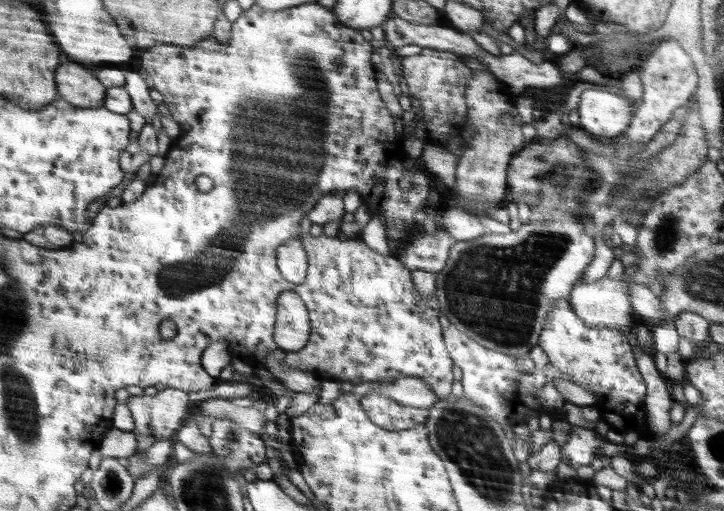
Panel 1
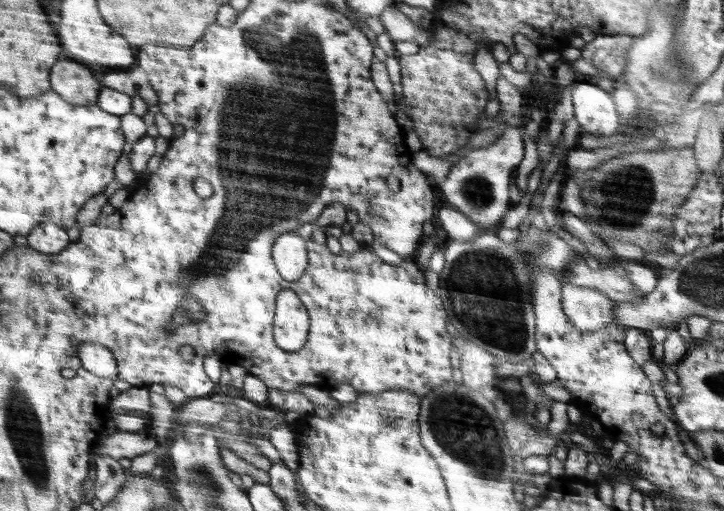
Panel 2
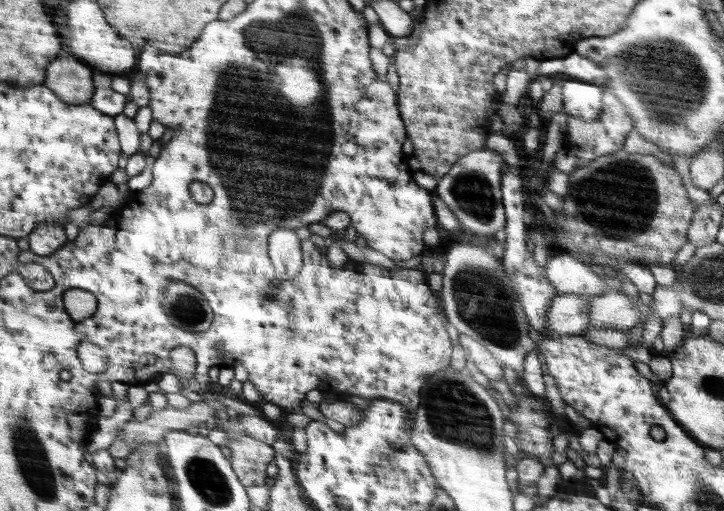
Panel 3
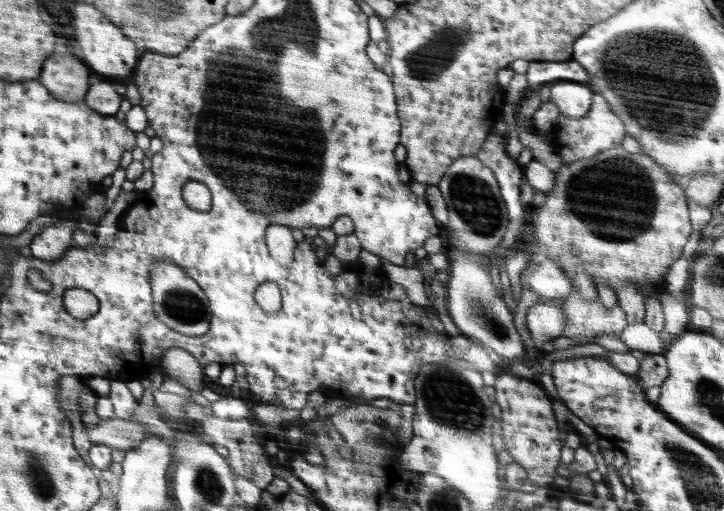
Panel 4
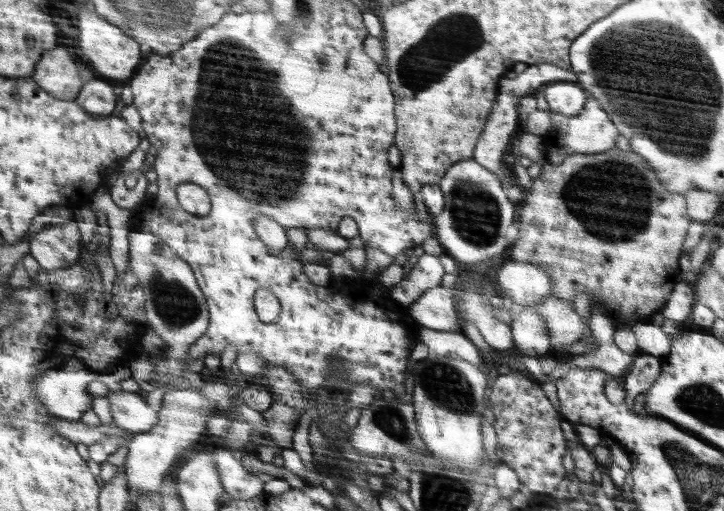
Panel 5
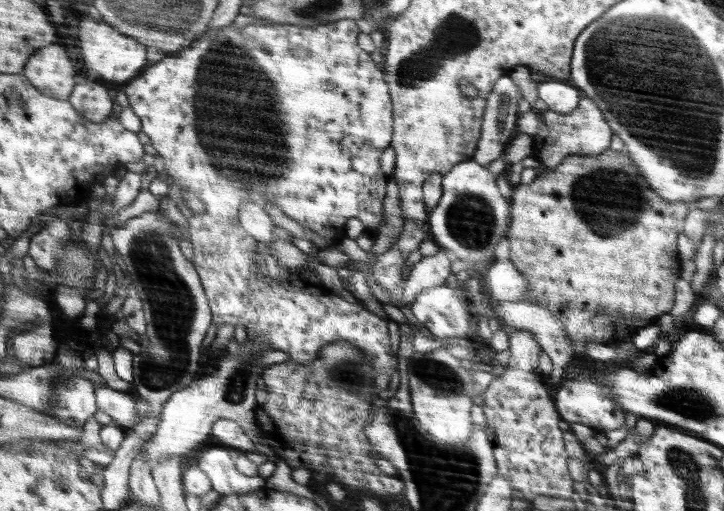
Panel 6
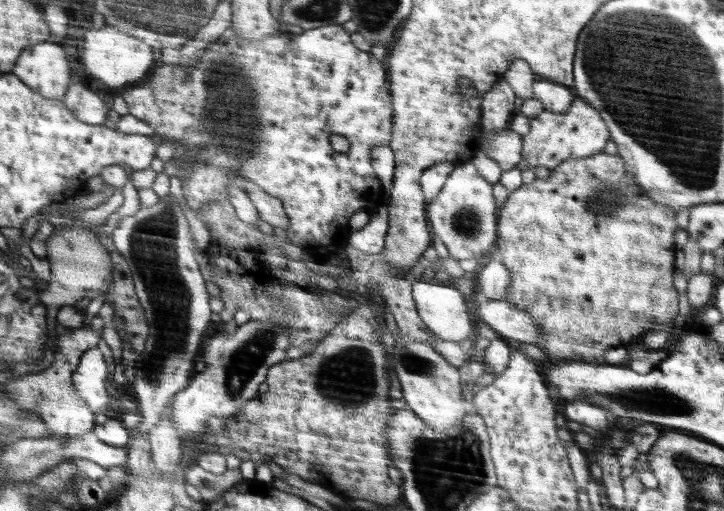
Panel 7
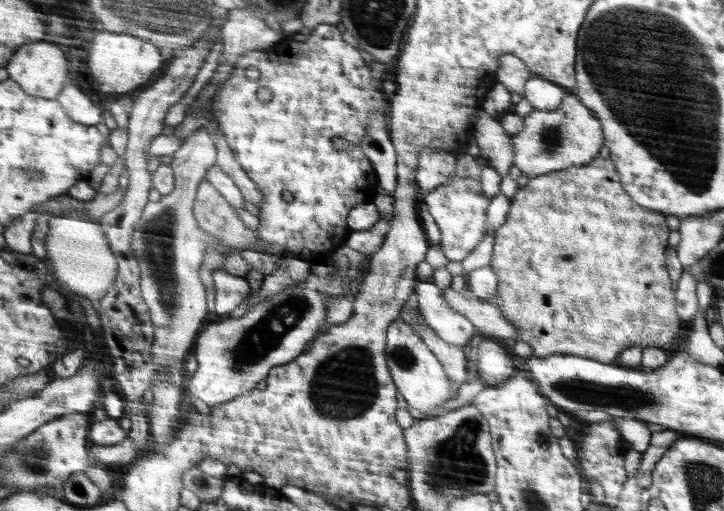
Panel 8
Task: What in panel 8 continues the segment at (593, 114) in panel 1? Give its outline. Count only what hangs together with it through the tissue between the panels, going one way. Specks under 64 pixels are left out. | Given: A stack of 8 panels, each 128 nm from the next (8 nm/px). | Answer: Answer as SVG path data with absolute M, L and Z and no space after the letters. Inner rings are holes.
M533 75L526 84L522 97L531 103L535 110L554 110L568 96L562 85Z

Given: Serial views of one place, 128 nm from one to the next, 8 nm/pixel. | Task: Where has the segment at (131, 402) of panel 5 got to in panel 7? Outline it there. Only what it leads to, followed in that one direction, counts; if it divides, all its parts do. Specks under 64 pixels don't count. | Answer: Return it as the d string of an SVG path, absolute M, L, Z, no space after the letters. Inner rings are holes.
M97 346L84 352L72 383L76 393L92 412L106 414L112 404L117 404L105 389L104 380L107 374L106 361Z

